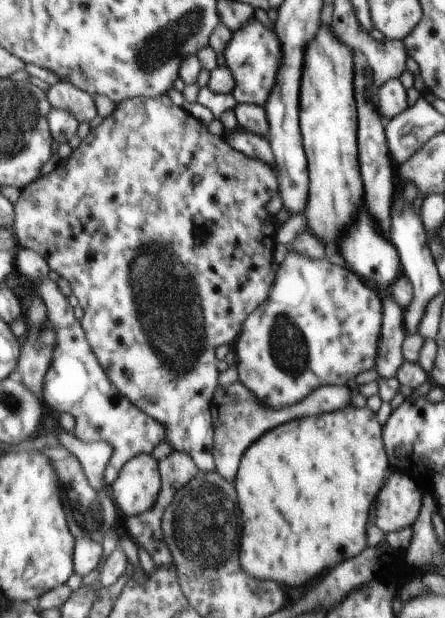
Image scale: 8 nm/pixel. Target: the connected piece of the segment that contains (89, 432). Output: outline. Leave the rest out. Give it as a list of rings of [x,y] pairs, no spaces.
[[[46,277],[34,283],[36,293],[40,295],[45,308],[47,309],[47,319],[50,325],[54,327],[56,334],[56,345],[53,349],[53,358],[48,367],[48,371],[44,376],[44,385],[42,385],[42,402],[52,411],[60,413],[70,413],[76,421],[76,437],[84,443],[94,443],[95,441],[103,441],[112,447],[112,455],[108,460],[108,465],[104,471],[106,485],[114,484],[119,479],[119,473],[126,467],[127,461],[134,456],[143,453],[152,453],[154,447],[165,440],[163,425],[155,418],[142,413],[138,407],[134,407],[126,397],[124,397],[109,380],[106,371],[102,369],[94,350],[91,348],[90,342],[87,340],[86,330],[82,327],[81,321],[74,317],[72,309],[68,301],[72,301],[72,297],[68,299],[60,291],[57,281],[50,280]]]

